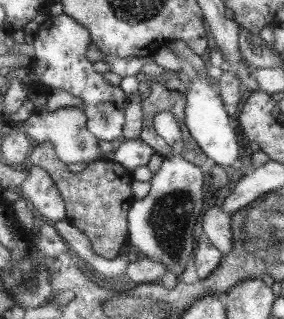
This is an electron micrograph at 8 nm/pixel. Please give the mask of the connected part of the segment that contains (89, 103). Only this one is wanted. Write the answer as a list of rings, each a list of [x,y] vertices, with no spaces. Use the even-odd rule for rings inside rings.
[[[48,16],[33,34],[33,57],[31,71],[39,83],[29,91],[47,94],[51,89],[62,89],[81,99],[86,116],[86,128],[99,141],[123,139],[123,127],[127,127],[127,91],[115,83],[107,83],[103,71],[95,71],[95,63],[87,59],[87,48],[91,44],[90,33],[76,25],[69,17]]]

